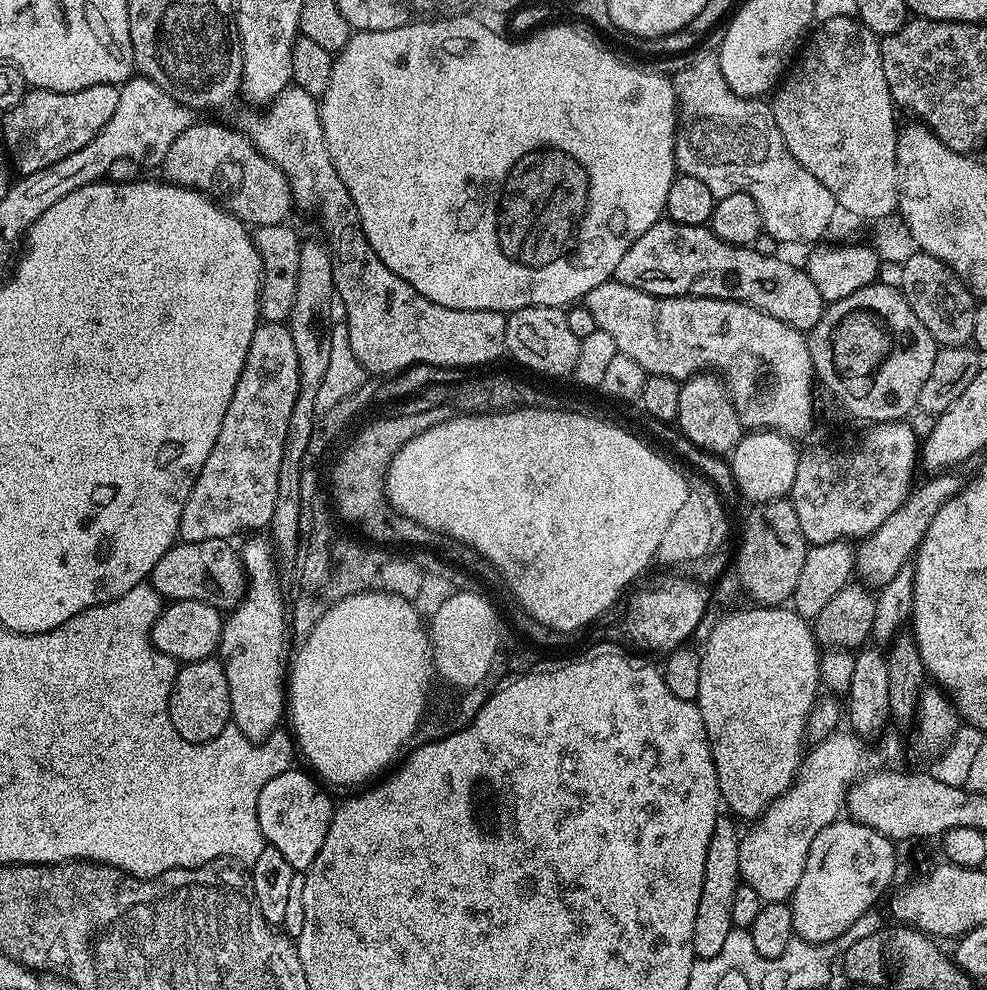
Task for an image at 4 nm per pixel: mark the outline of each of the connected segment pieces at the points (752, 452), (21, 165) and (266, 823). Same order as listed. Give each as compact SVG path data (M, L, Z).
M752 430L741 435L739 442L730 453L730 465L733 478L736 479L736 490L751 502L779 500L787 497L795 489L798 462L801 453L791 439L782 432L771 430Z
M99 84L98 86L86 86L86 90L74 90L73 92L51 92L41 88L32 88L25 91L22 102L18 106L7 109L4 116L4 144L7 159L17 173L27 174L46 170L54 166L54 162L62 162L62 158L82 150L92 139L114 118L114 110L118 110L118 98L120 88L114 84Z
M296 771L278 774L278 778L270 778L270 782L262 786L262 794L258 794L258 826L267 847L281 852L292 869L307 870L310 862L318 858L322 842L326 842L326 830L330 830L334 803L320 789L321 781L315 775Z

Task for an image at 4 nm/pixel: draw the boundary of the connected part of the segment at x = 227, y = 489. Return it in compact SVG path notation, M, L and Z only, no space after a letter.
M257 324L242 378L230 400L230 410L222 418L222 430L218 430L218 442L214 442L214 450L210 450L210 458L206 458L206 466L202 466L182 510L181 541L227 540L239 532L252 534L269 527L278 500L278 472L298 390L298 357L289 325Z

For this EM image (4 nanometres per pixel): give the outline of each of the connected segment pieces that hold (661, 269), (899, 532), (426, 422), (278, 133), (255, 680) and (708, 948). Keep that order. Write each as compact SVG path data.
M662 218L657 224L650 226L650 230L642 234L642 238L635 240L626 254L622 254L622 262L618 262L614 278L626 286L634 286L655 296L705 296L719 300L737 300L791 324L799 332L811 333L813 326L822 318L826 301L822 294L818 294L818 286L810 282L807 271L803 267L795 268L782 257L780 254L758 254L751 246L722 242L722 238L713 234L711 227L703 224L686 226Z
M942 472L928 479L932 480L926 481L917 492L915 489L898 506L898 510L894 510L890 518L882 522L882 526L871 529L868 535L863 537L861 544L864 545L856 548L855 575L865 585L883 586L892 581L894 574L898 574L898 570L902 570L913 559L914 553L920 547L920 541L933 521L934 514L950 497L956 496L964 485L963 479L960 480L954 472Z
M436 408L432 412L404 412L400 416L384 416L381 420L376 420L373 424L368 424L356 436L352 448L348 448L340 456L340 461L336 464L336 469L332 472L332 496L336 499L336 508L340 511L340 516L348 524L353 524L364 536L369 536L372 540L377 540L380 544L436 544L441 543L442 537L439 532L424 532L424 527L410 518L406 518L402 513L396 511L388 503L386 495L386 477L388 467L398 454L398 450L410 438L414 438L420 432L425 432L430 426L440 424L447 420L450 412L448 408Z
M289 86L267 105L264 111L268 112L249 118L246 135L262 155L284 171L297 209L320 204L324 211L324 224L328 227L326 243L332 249L335 295L340 304L344 303L350 348L365 373L388 376L415 364L476 370L479 364L488 364L500 355L504 356L507 342L505 313L438 306L438 302L430 302L430 298L418 294L410 282L394 274L394 270L374 254L362 230L358 206L354 206L330 158L320 110L317 97Z
M256 534L248 540L239 553L247 576L247 592L243 600L227 613L222 638L218 649L226 670L226 682L230 686L230 706L232 707L231 723L246 738L262 741L271 732L281 727L280 719L286 716L286 660L284 664L284 632L286 636L286 600L280 593L280 576L276 573L277 553L271 539Z
M721 814L714 822L714 834L710 834L710 846L706 850L706 874L702 878L702 898L698 898L698 918L694 918L694 950L701 960L714 958L714 954L722 951L726 942L726 934L733 930L730 909L734 907L734 890L742 883L740 879L740 841L741 829L736 829L737 821L731 815Z

